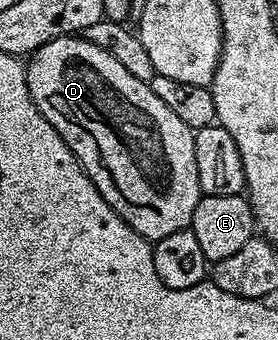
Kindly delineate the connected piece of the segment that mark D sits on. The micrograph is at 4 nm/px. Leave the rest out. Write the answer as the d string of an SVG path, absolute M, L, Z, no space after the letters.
M82 36L55 38L42 44L42 48L35 50L27 59L24 75L28 91L38 112L42 112L42 116L46 116L46 120L58 132L58 136L62 136L62 140L70 148L70 152L80 162L81 168L90 176L94 188L98 188L98 192L102 192L102 200L106 200L106 204L110 204L110 208L114 208L114 212L118 212L118 216L122 216L122 220L126 220L126 224L130 224L130 228L134 228L134 232L138 232L143 238L154 244L158 240L162 240L162 236L170 236L174 232L191 227L194 208L198 208L202 197L198 180L198 160L194 160L196 136L189 126L182 124L182 120L178 120L178 116L174 116L174 112L170 112L170 108L166 108L166 104L162 104L162 100L158 100L158 96L154 96L149 83L138 80L138 76L132 75L122 63L114 60L114 56L110 56L110 52L106 52L106 48L98 48L98 44L90 44L90 40L86 40Z

